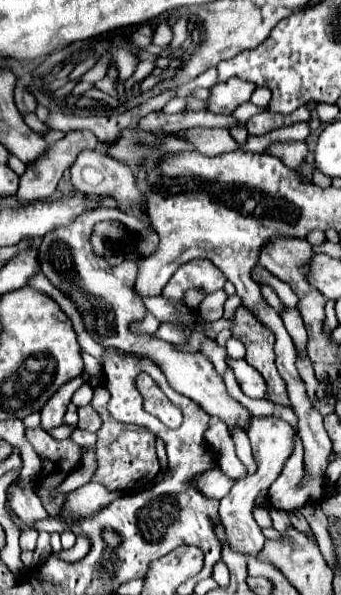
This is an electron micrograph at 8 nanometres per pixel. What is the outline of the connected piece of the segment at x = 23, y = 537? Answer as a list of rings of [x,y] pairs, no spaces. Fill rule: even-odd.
[[[28,529],[21,533],[19,538],[19,544],[22,551],[34,551],[36,548],[38,538],[38,531],[34,529]]]

